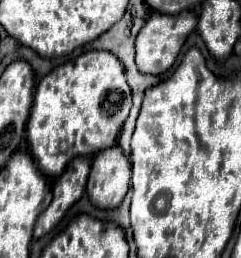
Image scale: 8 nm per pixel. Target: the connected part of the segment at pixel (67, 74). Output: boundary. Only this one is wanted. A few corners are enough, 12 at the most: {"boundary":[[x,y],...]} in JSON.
{"boundary":[[110,51],[36,87],[26,139],[40,173],[114,147],[132,93]]}

